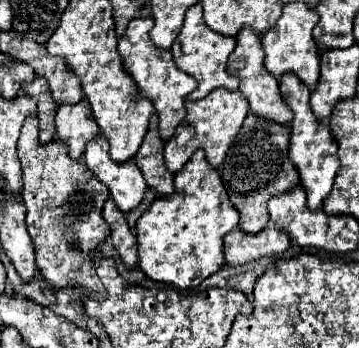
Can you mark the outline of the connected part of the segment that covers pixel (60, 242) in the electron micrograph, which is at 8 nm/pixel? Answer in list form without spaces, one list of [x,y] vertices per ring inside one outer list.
[[[36,115],[24,121],[18,139],[18,157],[22,161],[22,199],[26,203],[28,233],[36,247],[36,265],[44,279],[54,287],[80,285],[86,289],[96,289],[100,279],[92,275],[92,257],[98,245],[110,233],[106,221],[102,219],[102,207],[108,199],[108,187],[92,173],[84,161],[72,161],[68,157],[68,147],[60,139],[50,141],[50,145],[40,145],[40,127]]]

